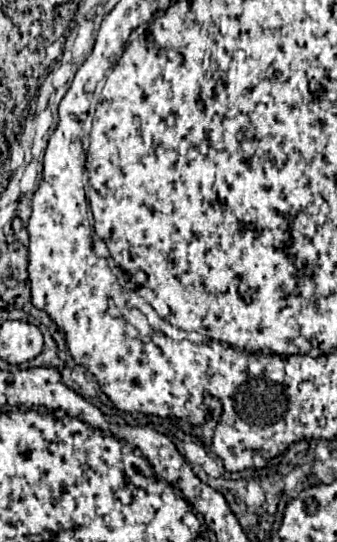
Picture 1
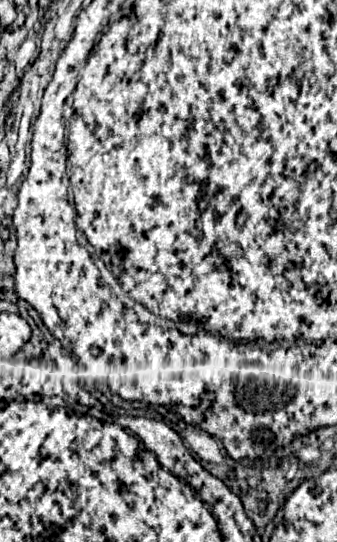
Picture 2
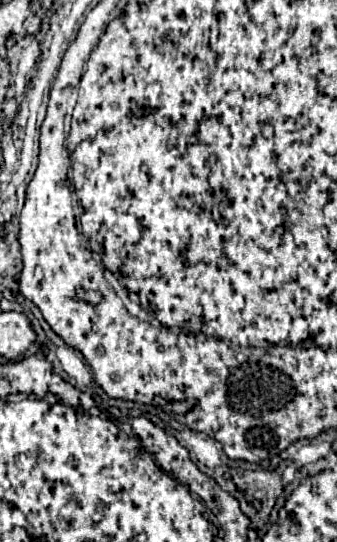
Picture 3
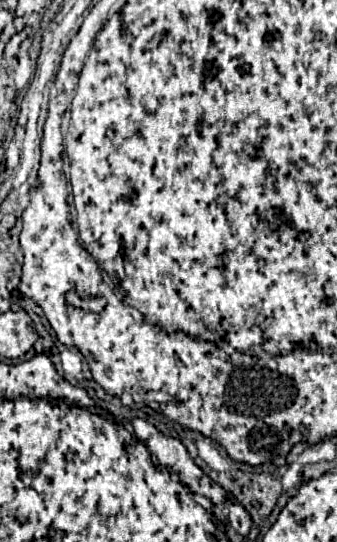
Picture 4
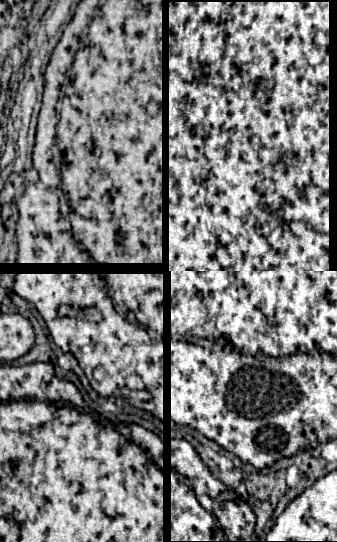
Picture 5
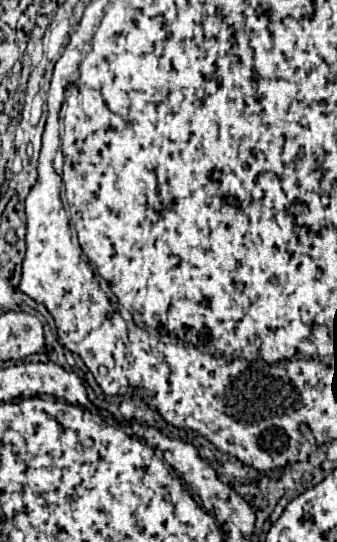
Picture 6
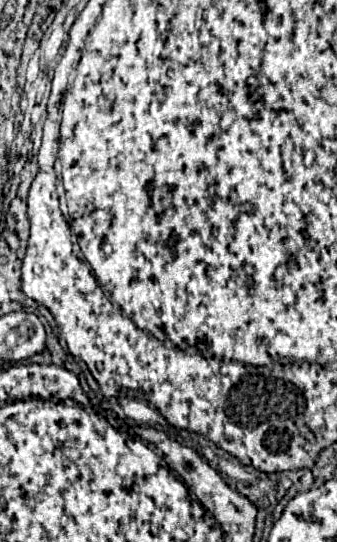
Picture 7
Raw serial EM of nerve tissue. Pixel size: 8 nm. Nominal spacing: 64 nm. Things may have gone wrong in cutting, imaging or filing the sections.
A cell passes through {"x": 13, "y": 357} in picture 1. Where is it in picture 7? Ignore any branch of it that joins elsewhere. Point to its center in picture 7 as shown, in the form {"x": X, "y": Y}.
{"x": 15, "y": 337}

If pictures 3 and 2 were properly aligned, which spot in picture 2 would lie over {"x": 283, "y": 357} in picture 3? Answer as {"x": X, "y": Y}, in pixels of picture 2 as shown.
{"x": 278, "y": 357}

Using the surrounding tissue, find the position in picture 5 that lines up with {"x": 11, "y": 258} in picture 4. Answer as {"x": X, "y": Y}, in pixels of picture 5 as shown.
{"x": 4, "y": 249}

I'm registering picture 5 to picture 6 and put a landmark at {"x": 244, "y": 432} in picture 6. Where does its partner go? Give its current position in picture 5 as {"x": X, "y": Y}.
{"x": 246, "y": 431}

